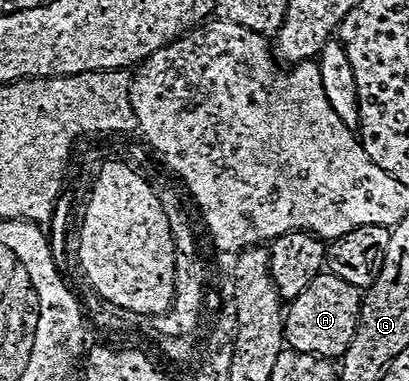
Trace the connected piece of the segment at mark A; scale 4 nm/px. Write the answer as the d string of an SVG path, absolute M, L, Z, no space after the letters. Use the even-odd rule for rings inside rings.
M329 272L316 274L306 288L287 303L283 315L283 341L300 354L339 359L346 352L356 331L361 299L361 291L346 280Z

